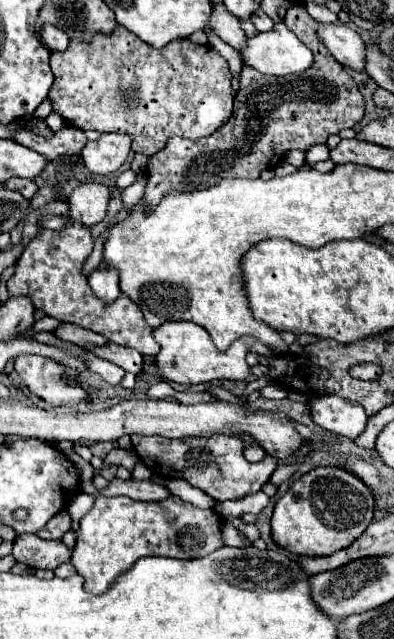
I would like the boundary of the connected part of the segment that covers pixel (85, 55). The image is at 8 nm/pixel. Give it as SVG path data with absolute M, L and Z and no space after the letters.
M117 26L111 36L99 34L91 44L71 42L65 52L53 52L51 70L55 74L55 82L49 90L53 112L57 112L69 126L81 130L127 134L131 138L131 150L145 156L159 152L173 136L189 140L211 136L231 118L233 112L231 72L227 60L211 46L197 46L191 40L173 40L169 46L157 50L123 26Z

